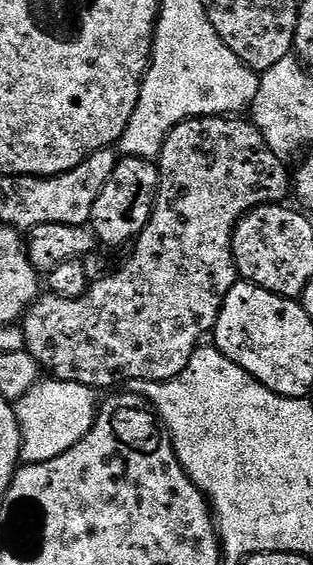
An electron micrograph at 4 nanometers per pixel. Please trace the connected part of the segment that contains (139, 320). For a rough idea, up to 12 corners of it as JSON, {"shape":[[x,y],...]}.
{"shape":[[240,116],[166,136],[136,251],[41,293],[58,382],[165,382],[216,328],[245,214],[285,159]]}

